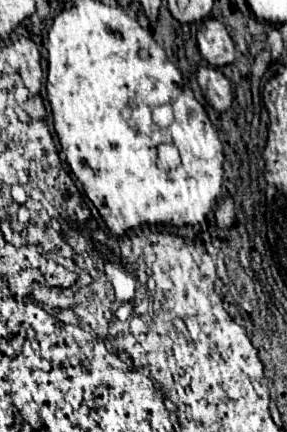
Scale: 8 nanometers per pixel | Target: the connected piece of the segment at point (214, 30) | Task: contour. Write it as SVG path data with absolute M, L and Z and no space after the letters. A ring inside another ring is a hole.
M206 18L198 30L198 50L206 62L214 68L222 68L234 62L234 40L222 22Z

